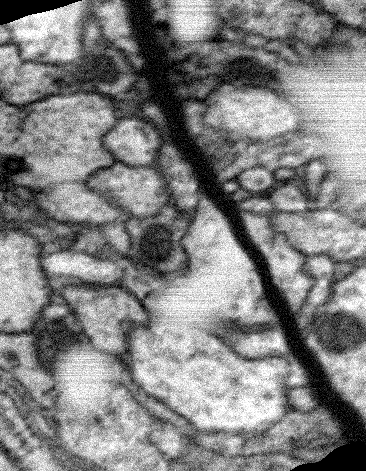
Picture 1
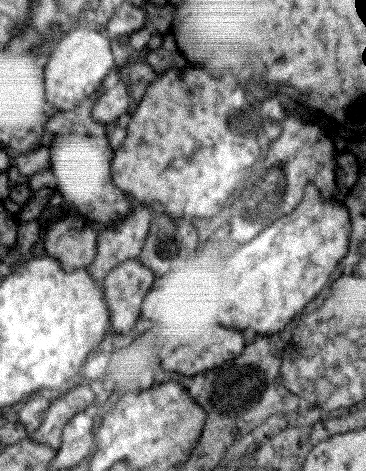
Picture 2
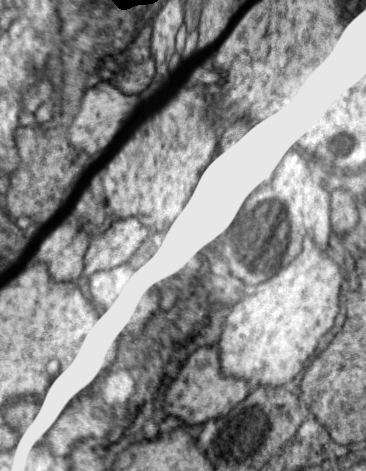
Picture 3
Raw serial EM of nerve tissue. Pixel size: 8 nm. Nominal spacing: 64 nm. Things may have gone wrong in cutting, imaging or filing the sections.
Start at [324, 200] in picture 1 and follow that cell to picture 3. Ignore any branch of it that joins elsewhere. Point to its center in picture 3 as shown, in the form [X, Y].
[140, 76]

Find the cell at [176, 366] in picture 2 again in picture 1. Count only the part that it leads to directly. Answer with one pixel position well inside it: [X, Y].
[108, 317]

